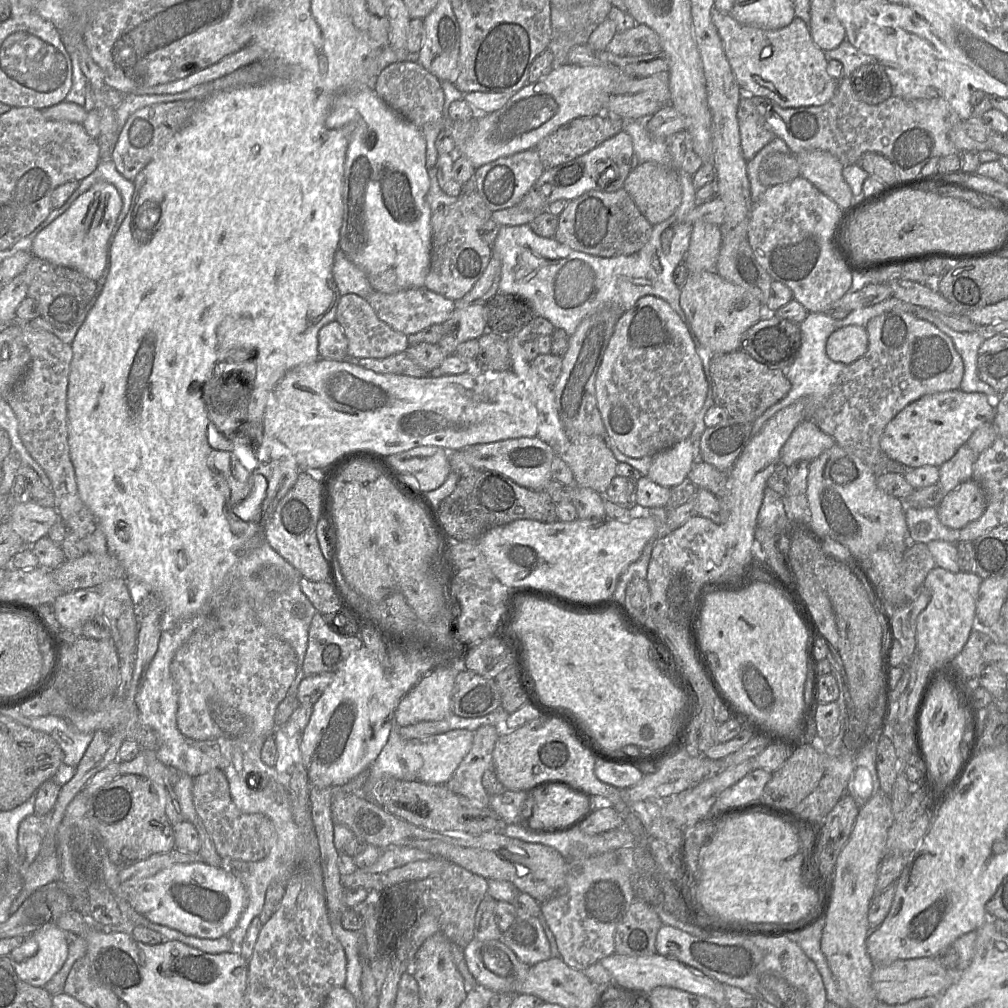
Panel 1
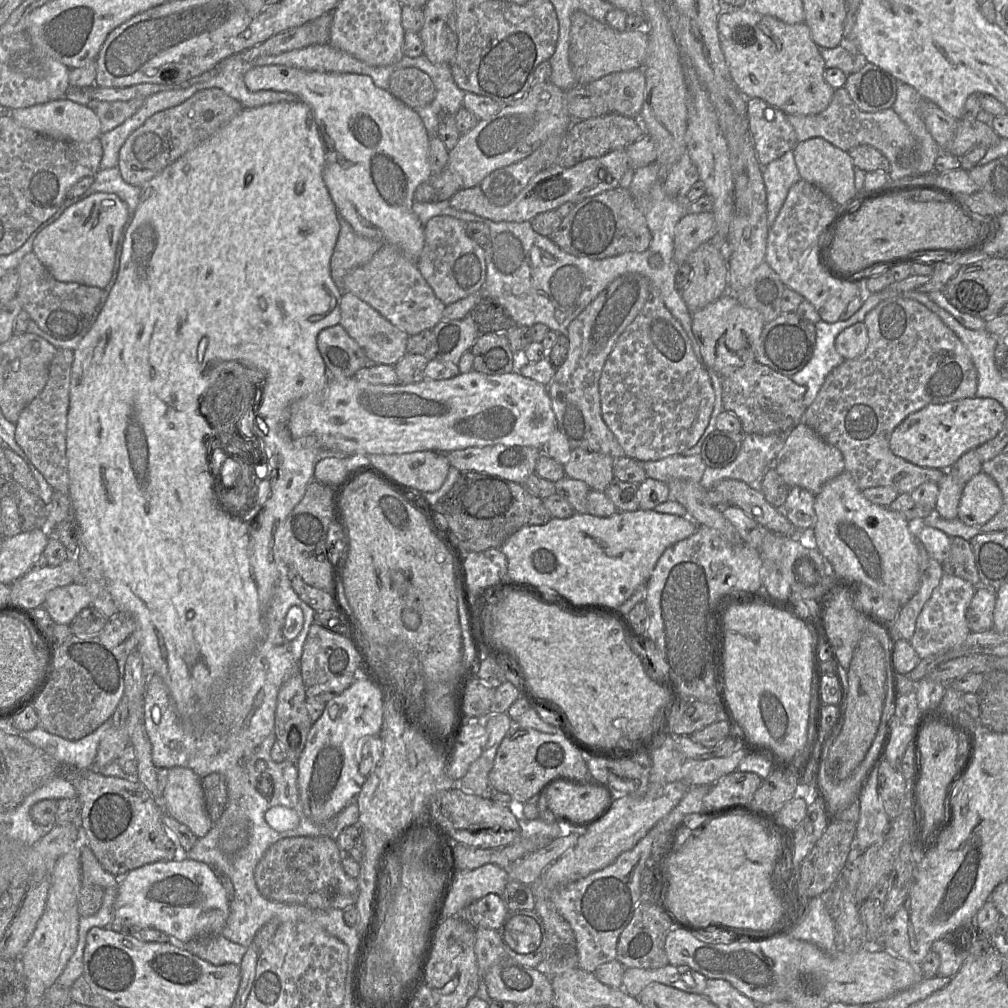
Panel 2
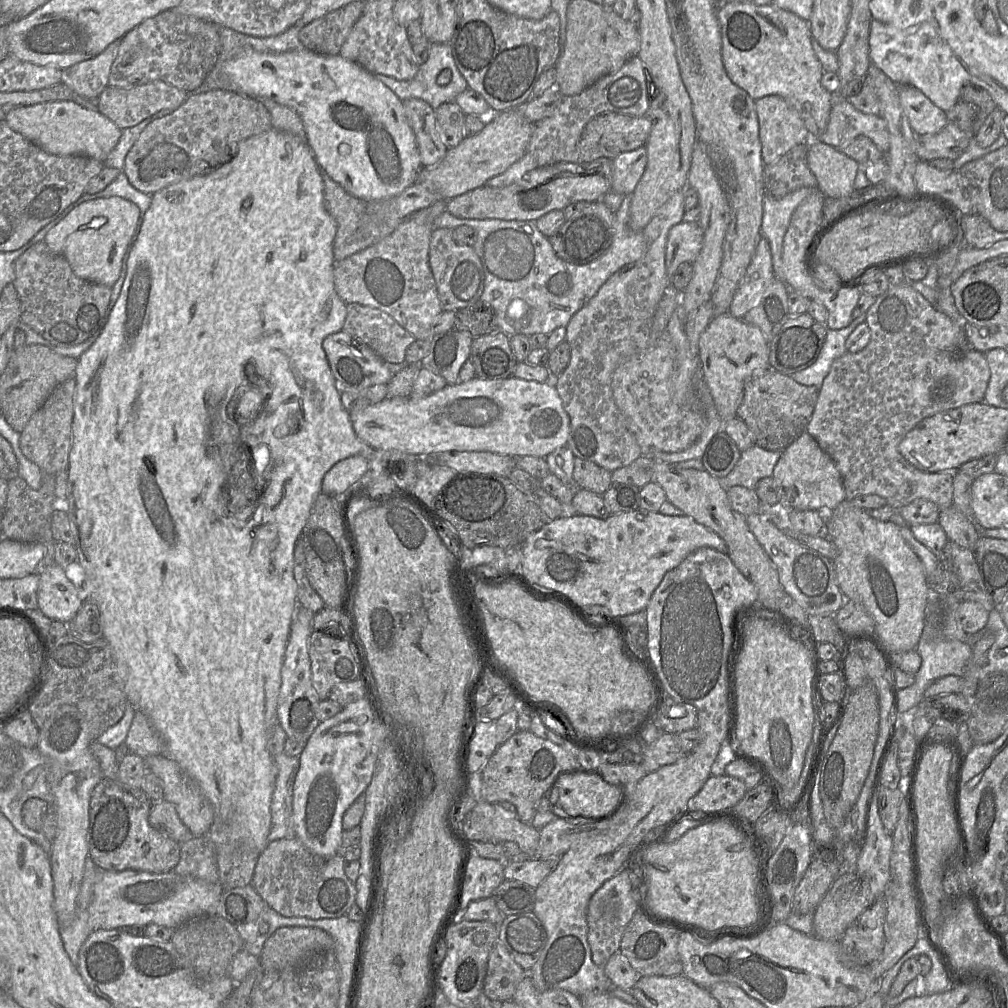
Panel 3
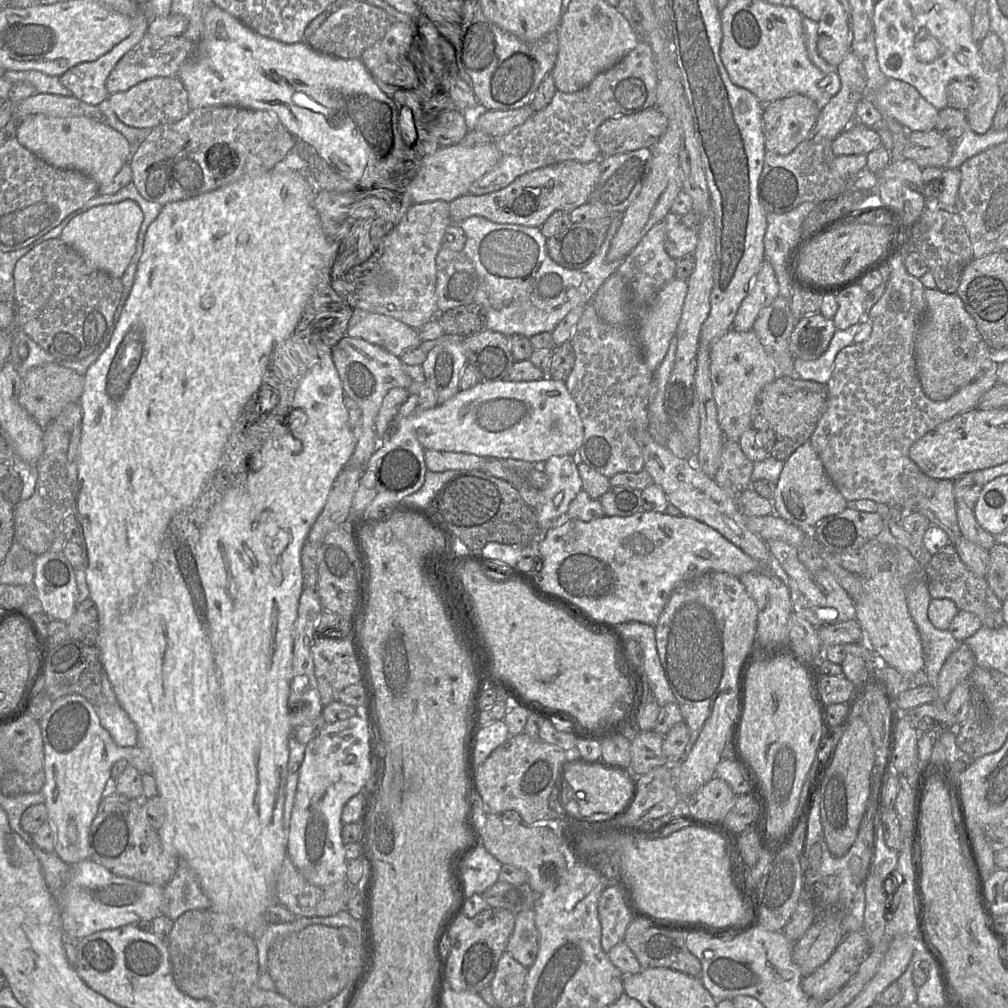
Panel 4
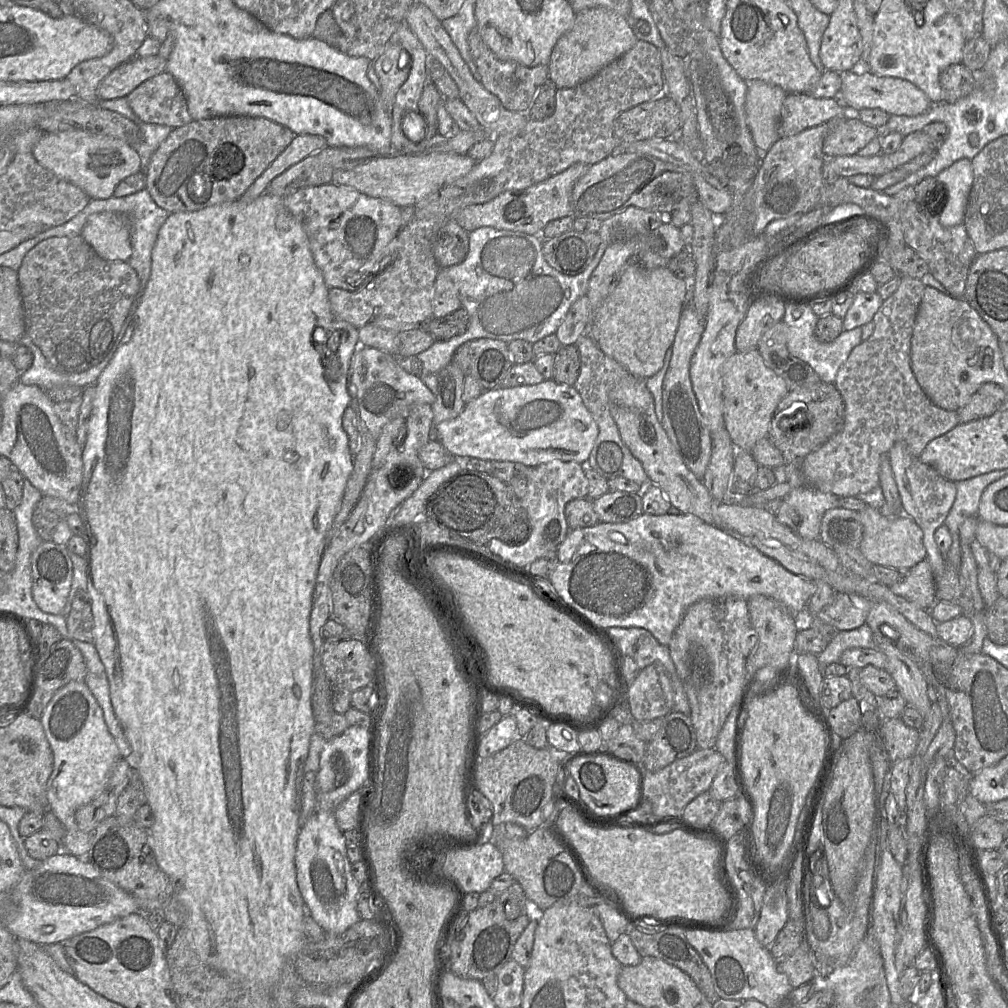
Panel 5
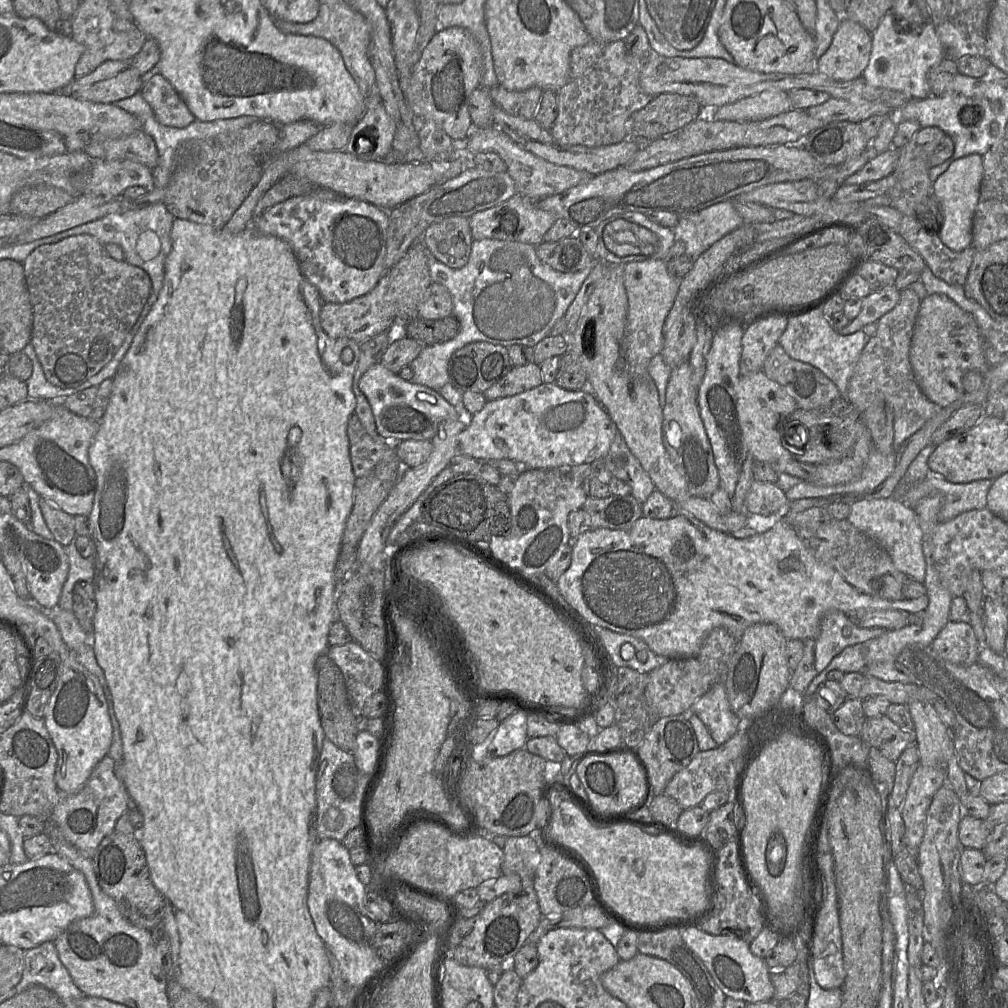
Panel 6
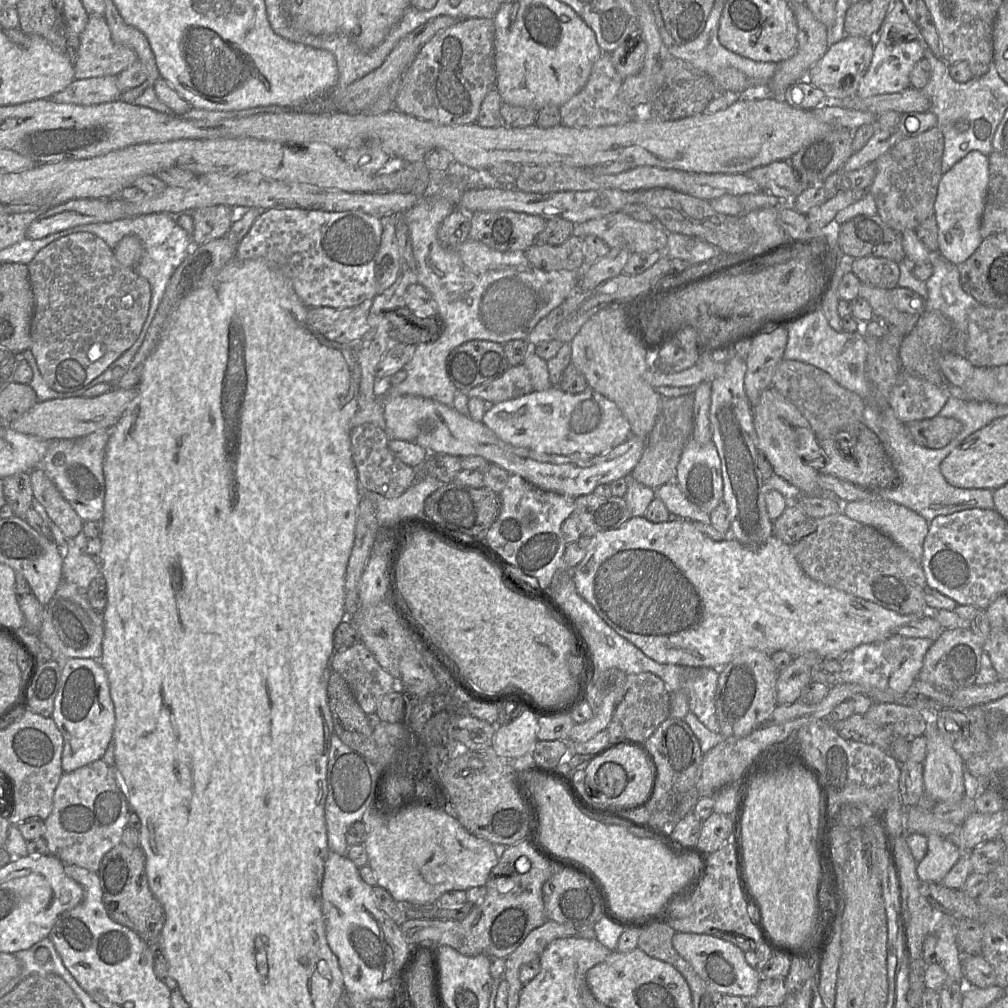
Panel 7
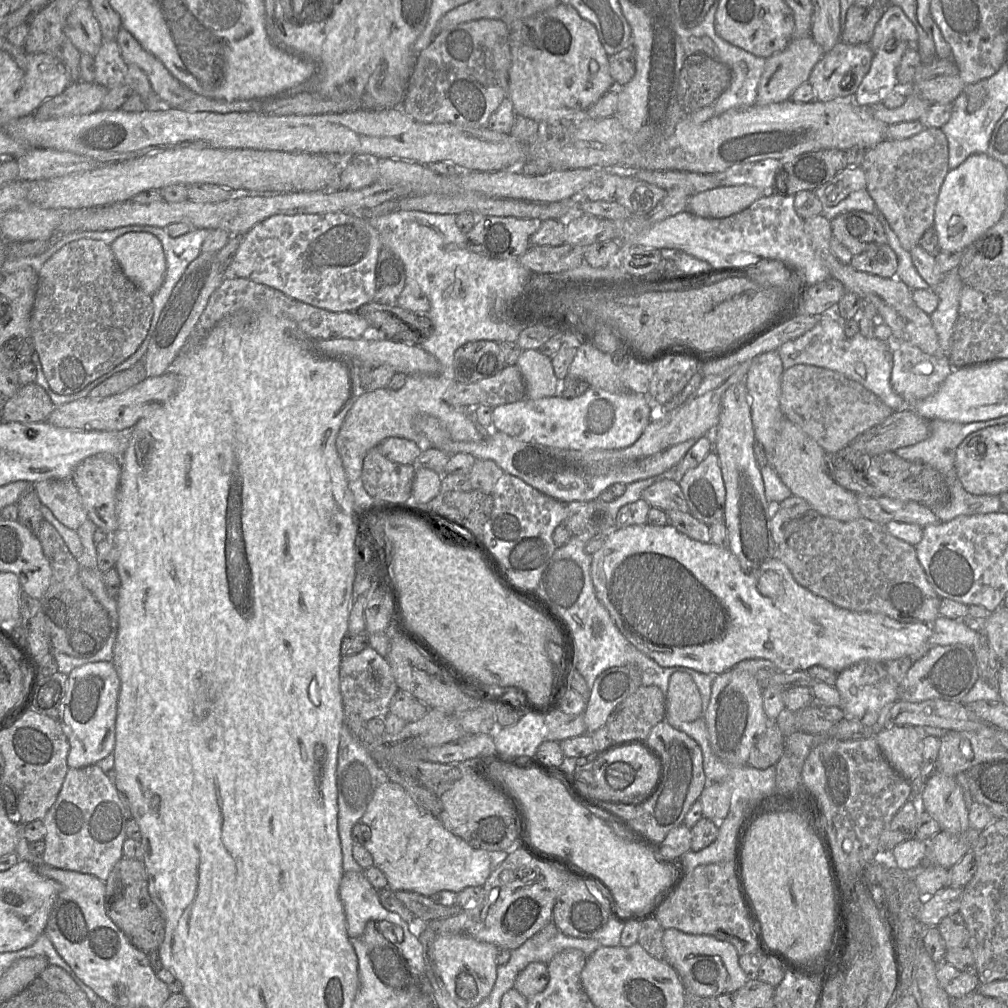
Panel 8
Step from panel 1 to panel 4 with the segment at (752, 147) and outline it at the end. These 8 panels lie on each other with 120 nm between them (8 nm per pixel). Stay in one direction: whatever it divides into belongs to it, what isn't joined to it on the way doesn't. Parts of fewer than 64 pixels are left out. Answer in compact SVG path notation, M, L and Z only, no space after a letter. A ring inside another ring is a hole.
M795 94L763 103L763 133L766 151L787 155L802 142L817 120L821 105Z

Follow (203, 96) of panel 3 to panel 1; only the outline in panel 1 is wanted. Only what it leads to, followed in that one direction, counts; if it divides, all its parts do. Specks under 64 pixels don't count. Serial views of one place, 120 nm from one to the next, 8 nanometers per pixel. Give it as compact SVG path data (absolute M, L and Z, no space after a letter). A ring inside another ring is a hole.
M182 100L145 106L132 113L120 130L111 160L118 172L130 181L152 160L155 154L189 123L194 104L199 100Z

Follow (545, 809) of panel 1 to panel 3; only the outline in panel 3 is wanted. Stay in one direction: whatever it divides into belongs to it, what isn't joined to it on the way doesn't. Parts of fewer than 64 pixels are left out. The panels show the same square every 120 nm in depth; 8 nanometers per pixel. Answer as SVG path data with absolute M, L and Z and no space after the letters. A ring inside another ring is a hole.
M572 773L557 783L559 805L570 817L599 817L611 813L626 793L626 784L608 781L597 774Z

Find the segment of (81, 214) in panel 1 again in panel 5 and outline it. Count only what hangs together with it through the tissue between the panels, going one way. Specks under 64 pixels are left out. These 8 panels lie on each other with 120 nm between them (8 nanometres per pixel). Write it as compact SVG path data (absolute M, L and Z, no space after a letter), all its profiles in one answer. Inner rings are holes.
M120 213L91 214L80 236L103 259L127 261L132 254L130 229Z

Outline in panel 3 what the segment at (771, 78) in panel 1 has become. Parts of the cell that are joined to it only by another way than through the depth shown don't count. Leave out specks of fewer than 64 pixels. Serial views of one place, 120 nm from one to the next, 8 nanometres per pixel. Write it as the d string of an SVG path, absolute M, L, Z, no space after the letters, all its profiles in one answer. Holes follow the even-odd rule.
M737 2L720 3L717 16L722 34L723 65L730 80L754 100L770 95L782 97L799 113L809 135L814 139L820 137L827 126L834 95L822 86L824 71L812 47L808 21L773 5Z

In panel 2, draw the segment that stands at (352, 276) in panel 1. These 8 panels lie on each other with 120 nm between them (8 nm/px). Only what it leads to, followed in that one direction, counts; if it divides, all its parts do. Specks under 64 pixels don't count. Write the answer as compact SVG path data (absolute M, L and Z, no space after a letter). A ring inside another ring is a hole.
M340 215L339 223L340 231L330 260L330 273L336 286L343 291L346 274L370 261L384 243L357 234Z

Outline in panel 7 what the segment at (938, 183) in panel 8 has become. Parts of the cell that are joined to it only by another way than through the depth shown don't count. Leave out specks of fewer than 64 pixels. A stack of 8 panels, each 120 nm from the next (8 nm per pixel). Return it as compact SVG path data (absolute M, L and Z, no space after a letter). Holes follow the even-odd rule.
M935 126L918 136L901 139L875 161L876 177L868 191L874 197L878 215L896 232L906 229L916 230L923 221L934 215L939 182L943 176L941 167L944 148L943 132Z

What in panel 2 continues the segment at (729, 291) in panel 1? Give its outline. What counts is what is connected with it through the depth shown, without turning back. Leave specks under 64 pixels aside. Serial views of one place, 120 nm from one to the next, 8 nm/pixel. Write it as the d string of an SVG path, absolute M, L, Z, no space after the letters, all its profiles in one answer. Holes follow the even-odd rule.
M730 292L693 313L691 320L705 367L714 369L722 376L755 361L764 320L757 310L744 307Z

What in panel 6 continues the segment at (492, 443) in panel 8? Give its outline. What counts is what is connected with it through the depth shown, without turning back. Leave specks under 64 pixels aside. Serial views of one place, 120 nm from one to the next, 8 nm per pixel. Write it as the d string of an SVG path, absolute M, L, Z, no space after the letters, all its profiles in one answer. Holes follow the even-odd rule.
M381 362L371 366L362 375L359 388L371 406L378 435L388 441L431 440L441 422L459 420L455 407L437 391L402 379Z

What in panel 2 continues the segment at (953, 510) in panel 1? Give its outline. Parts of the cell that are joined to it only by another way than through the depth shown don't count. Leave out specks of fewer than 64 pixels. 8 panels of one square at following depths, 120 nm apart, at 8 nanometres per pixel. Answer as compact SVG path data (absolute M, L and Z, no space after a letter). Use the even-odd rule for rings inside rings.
M981 471L964 485L958 519L967 525L981 526L1000 511L1002 504L1002 492L997 483Z

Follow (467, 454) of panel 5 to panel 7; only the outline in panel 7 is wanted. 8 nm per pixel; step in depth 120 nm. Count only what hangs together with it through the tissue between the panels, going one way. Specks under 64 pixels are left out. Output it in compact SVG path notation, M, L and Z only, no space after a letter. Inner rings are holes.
M551 386L544 391L495 403L485 412L482 423L512 446L549 455L601 455L631 435L630 424L618 406L589 386L579 394L565 393Z

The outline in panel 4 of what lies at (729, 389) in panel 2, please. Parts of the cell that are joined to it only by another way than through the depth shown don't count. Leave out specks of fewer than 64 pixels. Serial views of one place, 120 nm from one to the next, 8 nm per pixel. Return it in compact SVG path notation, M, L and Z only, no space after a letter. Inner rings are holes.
M779 375L758 393L751 411L751 425L769 455L786 461L799 446L810 441L827 403L827 384Z

